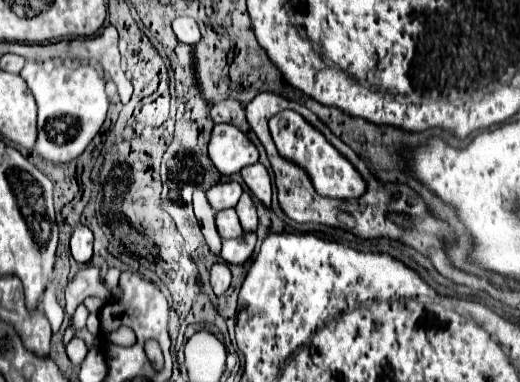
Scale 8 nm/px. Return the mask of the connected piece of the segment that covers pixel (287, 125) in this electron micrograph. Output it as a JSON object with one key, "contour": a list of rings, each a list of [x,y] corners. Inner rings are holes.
{"contour":[[[284,110],[273,116],[268,125],[274,144],[278,148],[278,154],[288,162],[300,166],[308,174],[314,190],[320,196],[352,200],[352,198],[360,198],[366,192],[366,182],[360,176],[360,172],[334,146],[330,146],[330,142],[324,138],[320,130],[310,126],[298,112]]]}

